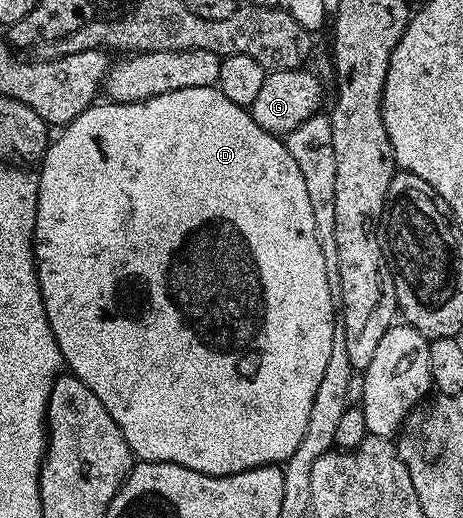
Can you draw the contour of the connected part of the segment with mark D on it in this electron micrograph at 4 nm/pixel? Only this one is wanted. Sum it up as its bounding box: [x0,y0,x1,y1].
[33,86,337,475]

